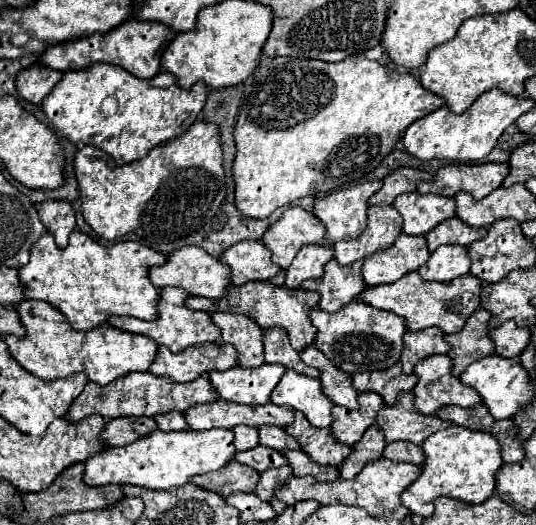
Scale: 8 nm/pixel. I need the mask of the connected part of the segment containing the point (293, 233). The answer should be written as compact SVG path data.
M299 206L285 210L283 216L265 232L261 242L269 246L273 262L279 264L283 270L291 266L295 254L307 244L333 248L333 244L327 240L327 230L323 228L323 222L315 214Z

